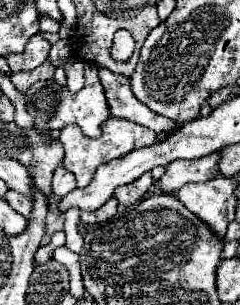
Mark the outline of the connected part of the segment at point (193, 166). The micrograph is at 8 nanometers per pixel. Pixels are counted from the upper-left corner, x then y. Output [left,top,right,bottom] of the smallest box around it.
[155,153,219,195]

